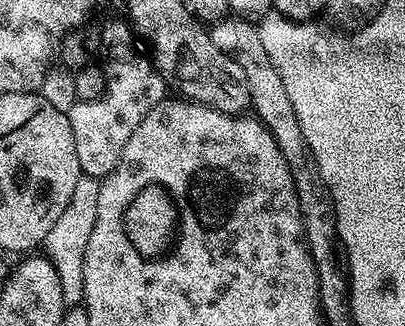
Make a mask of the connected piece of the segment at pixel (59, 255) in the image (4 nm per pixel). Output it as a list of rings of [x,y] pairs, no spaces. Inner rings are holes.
[[[81,175],[74,185],[74,195],[66,202],[66,210],[58,217],[58,222],[46,234],[42,245],[43,255],[58,270],[58,282],[62,282],[62,298],[65,305],[83,305],[84,303],[84,259],[86,258],[86,242],[90,242],[90,234],[94,230],[94,218],[98,218],[98,194],[101,181],[94,176]]]

